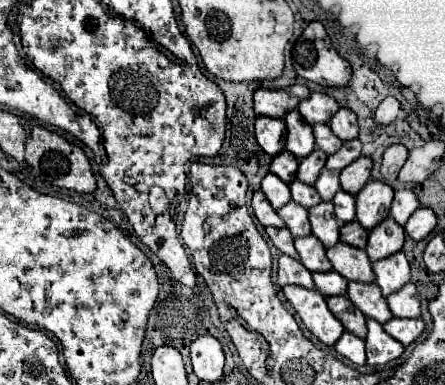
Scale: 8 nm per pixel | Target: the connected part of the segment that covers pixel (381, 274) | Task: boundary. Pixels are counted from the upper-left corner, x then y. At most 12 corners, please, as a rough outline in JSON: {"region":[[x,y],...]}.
{"region":[[402,250],[372,262],[384,296],[410,282],[410,264]]}

